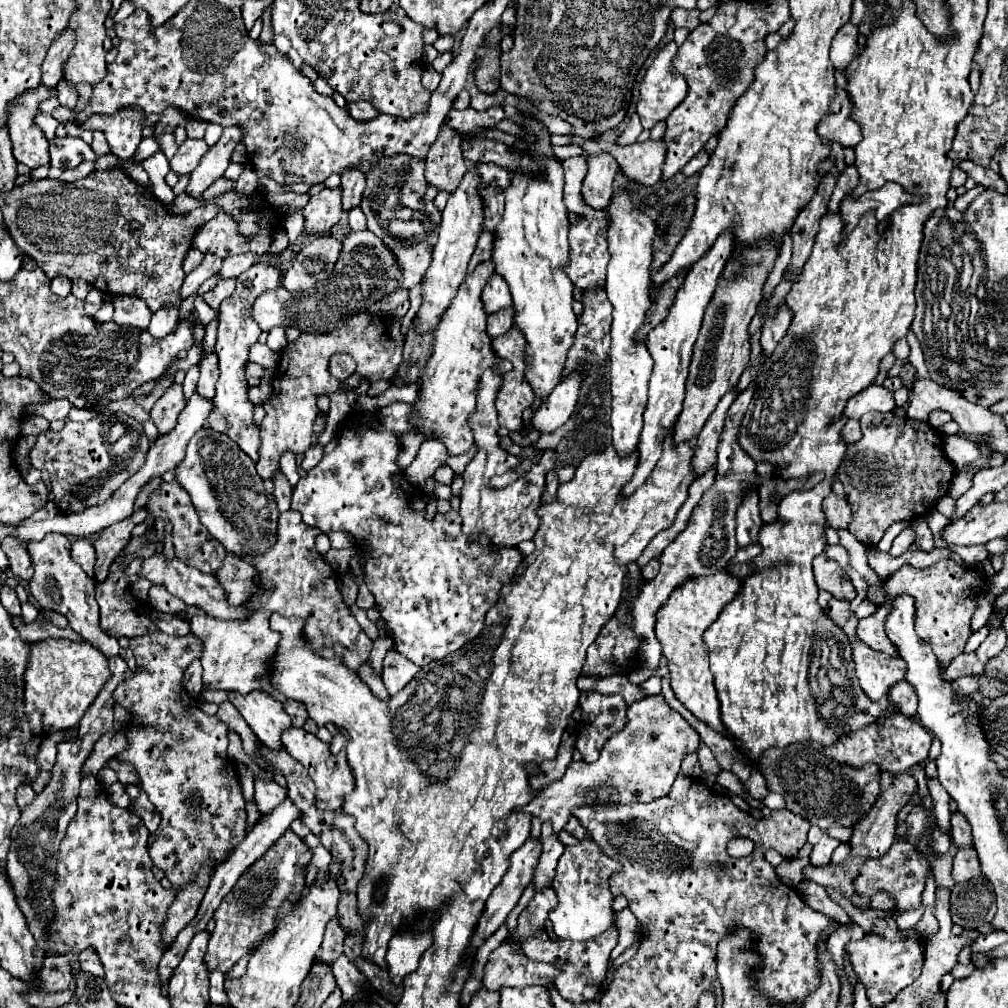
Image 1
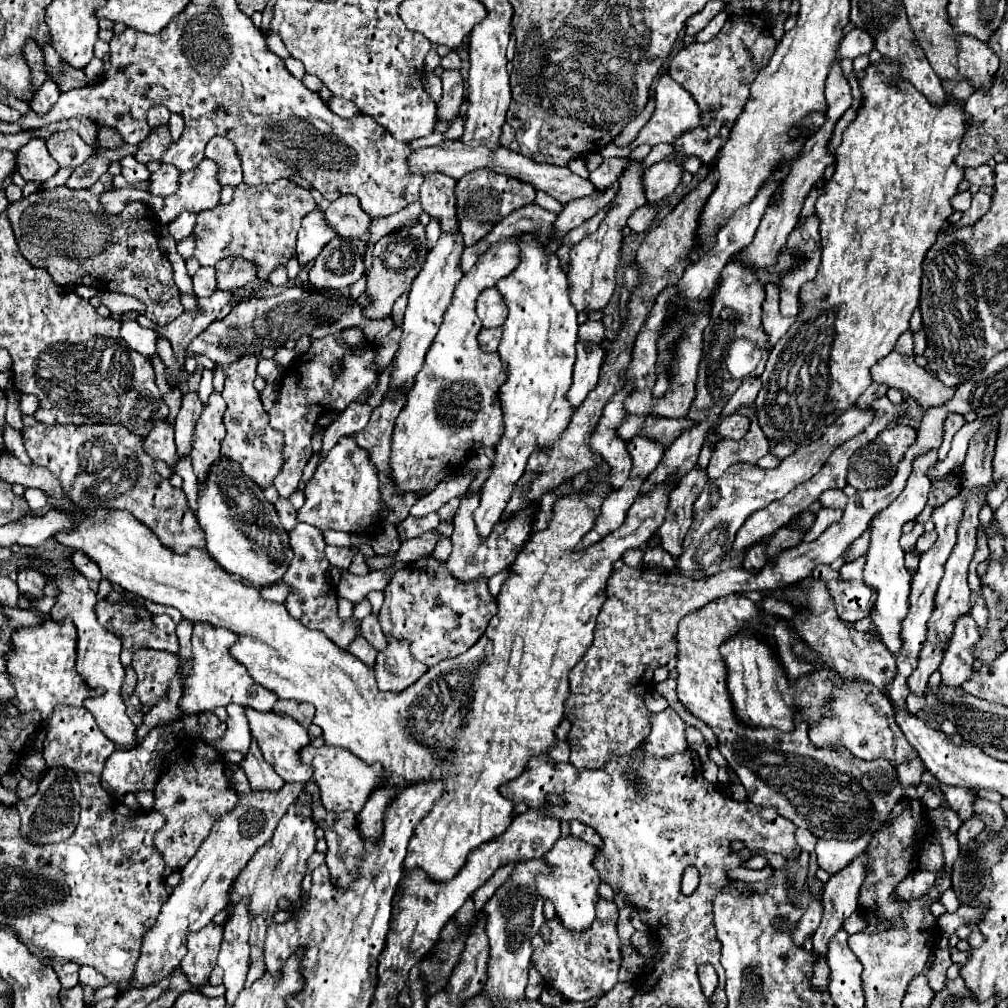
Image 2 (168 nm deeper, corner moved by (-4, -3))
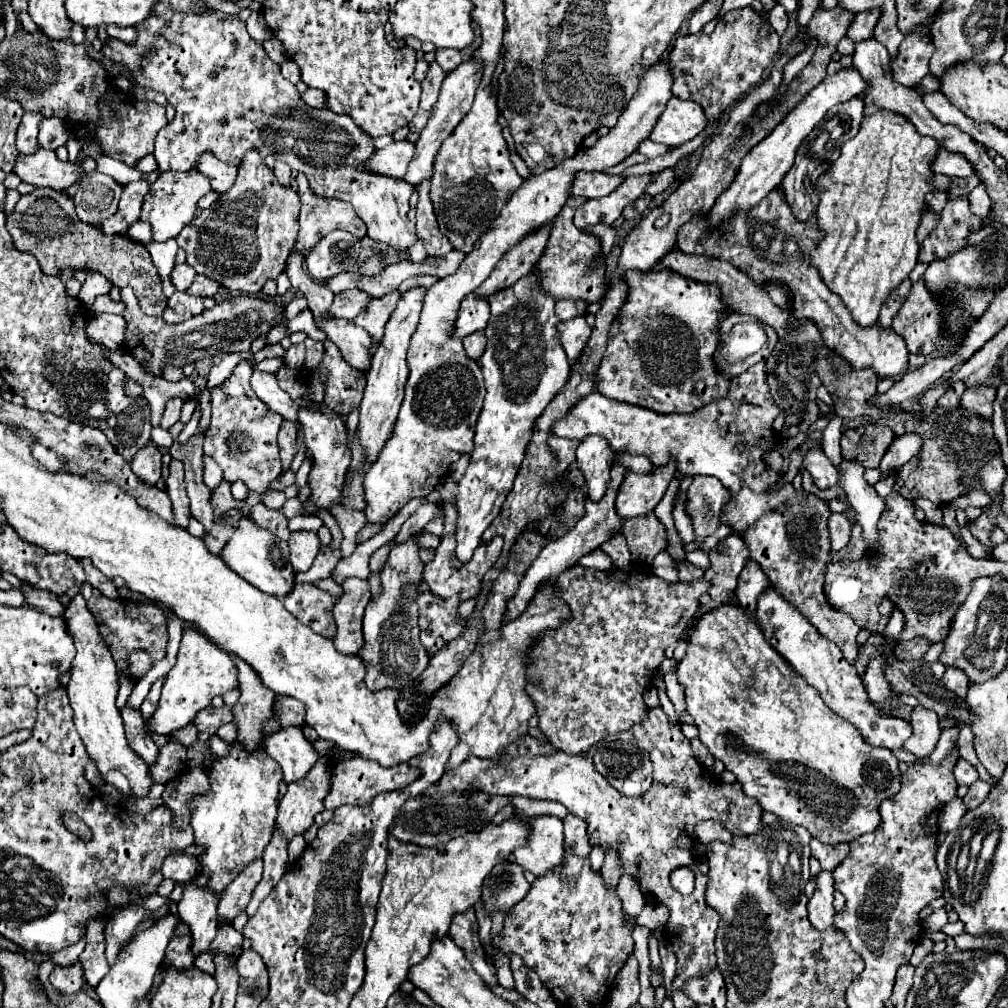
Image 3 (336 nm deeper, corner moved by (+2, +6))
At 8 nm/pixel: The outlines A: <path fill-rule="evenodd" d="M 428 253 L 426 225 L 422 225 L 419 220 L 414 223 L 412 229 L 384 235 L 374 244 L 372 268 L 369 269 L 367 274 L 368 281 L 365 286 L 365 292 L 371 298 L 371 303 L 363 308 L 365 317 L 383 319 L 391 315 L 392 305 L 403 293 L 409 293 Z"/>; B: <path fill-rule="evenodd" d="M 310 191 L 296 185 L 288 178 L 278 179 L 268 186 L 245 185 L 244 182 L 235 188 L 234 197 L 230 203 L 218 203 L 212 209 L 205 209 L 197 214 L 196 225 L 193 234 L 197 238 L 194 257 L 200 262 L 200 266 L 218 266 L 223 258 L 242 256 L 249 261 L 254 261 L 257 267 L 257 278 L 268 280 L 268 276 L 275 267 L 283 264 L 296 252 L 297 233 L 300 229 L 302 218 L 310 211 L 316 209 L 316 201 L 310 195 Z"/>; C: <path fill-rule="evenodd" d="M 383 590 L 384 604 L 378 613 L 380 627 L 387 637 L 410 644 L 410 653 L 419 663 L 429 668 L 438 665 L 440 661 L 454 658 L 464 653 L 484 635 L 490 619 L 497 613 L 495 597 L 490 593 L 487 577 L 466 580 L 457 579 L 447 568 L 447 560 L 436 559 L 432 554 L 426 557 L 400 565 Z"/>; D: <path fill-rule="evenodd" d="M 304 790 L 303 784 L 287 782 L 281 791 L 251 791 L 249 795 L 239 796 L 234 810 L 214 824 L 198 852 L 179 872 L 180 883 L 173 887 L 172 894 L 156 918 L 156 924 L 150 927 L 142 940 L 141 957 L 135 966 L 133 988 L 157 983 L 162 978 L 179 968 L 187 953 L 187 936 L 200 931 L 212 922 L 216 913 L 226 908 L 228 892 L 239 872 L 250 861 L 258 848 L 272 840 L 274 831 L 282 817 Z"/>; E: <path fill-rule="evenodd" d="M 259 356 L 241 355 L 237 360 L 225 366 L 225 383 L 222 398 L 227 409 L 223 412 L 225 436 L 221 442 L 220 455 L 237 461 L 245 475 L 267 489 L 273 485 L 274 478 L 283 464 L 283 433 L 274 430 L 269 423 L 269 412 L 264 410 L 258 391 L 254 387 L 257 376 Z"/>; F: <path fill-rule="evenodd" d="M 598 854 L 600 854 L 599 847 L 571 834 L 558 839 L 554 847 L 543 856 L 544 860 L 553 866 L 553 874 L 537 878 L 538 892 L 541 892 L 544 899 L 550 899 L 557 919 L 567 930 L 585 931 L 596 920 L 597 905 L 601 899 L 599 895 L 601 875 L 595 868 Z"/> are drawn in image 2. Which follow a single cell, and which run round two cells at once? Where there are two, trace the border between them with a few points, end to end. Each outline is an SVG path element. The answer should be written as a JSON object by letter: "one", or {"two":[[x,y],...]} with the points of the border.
{"A":"one","B":"one","C":"one","D":"one","E":"one","F":"one"}

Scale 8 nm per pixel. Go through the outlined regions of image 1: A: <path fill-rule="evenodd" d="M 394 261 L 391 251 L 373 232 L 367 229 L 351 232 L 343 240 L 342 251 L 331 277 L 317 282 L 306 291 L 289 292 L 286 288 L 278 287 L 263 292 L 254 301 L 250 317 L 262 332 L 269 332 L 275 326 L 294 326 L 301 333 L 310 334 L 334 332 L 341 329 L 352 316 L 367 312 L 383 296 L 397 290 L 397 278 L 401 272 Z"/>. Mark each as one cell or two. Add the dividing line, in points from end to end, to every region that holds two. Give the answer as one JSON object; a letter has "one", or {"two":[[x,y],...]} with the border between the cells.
{"A":"one"}

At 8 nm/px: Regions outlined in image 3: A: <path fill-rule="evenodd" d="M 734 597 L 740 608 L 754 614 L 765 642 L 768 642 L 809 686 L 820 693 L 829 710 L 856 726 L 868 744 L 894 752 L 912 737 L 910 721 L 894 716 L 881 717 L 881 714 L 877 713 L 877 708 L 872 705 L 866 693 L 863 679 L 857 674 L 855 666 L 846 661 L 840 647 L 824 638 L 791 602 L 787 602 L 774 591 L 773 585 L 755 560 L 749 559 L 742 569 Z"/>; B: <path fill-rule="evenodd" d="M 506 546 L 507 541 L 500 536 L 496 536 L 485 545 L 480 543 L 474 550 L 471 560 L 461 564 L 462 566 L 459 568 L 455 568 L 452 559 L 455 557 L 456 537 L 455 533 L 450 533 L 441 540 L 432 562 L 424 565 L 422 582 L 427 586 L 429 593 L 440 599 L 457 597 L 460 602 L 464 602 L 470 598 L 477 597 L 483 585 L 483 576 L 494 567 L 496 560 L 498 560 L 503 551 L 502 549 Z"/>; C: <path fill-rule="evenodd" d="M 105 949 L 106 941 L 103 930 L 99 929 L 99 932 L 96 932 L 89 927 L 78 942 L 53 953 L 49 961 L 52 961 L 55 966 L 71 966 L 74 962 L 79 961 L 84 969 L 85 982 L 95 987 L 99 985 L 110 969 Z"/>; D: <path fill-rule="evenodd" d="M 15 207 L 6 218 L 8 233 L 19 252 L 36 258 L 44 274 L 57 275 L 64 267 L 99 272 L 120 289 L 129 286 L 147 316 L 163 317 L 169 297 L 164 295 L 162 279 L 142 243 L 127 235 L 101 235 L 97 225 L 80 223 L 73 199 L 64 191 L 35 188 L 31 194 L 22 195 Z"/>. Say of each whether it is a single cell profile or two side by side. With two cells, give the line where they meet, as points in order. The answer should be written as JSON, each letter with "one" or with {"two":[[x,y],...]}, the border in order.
{"A":{"two":[[770,584],[756,599],[754,613]]},"B":"one","C":{"two":[[84,934],[85,945],[79,954],[79,960]]},"D":"one"}

